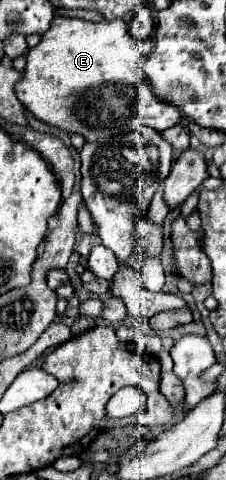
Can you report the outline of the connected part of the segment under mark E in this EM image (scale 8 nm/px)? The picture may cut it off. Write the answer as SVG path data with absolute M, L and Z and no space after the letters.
M54 17L40 43L26 55L26 71L20 85L16 85L16 95L40 121L56 125L68 133L80 133L86 141L98 141L102 131L112 135L134 131L134 127L152 127L156 131L164 131L180 121L180 109L152 93L146 81L144 55L138 49L138 41L132 37L132 33L128 33L128 23L120 19L92 23L84 19Z

